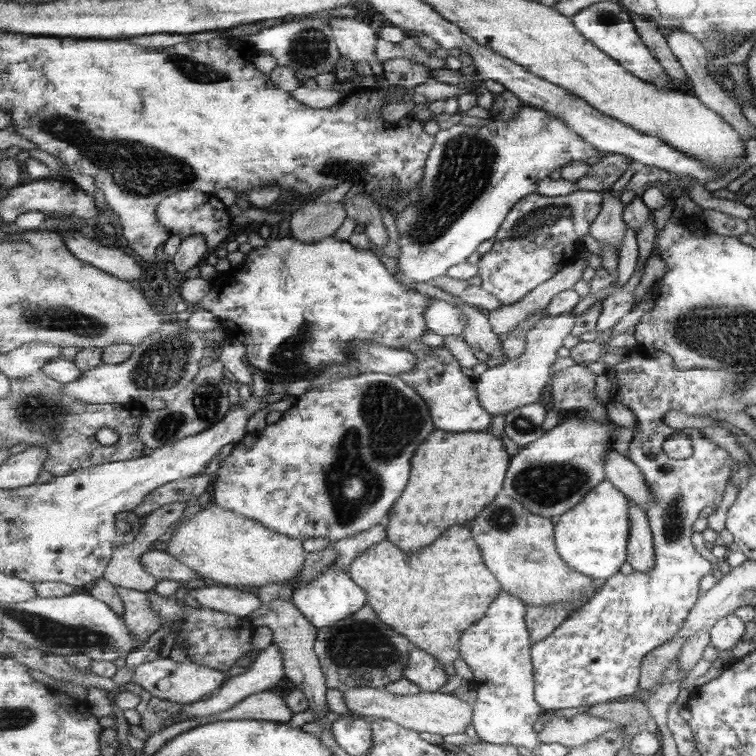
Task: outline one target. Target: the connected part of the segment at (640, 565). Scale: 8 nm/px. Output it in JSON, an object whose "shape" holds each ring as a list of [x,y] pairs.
{"shape":[[[630,501],[631,506],[631,534],[628,544],[628,562],[633,570],[649,572],[657,563],[655,540],[648,514]]]}

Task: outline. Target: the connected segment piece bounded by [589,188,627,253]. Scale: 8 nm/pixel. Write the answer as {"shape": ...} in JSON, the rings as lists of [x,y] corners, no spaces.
{"shape":[[[611,188],[601,190],[603,204],[599,216],[589,226],[589,235],[603,244],[609,244],[619,252],[627,223],[624,220],[623,202],[613,195]]]}

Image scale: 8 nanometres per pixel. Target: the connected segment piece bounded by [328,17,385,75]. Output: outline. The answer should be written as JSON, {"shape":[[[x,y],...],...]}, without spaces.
{"shape":[[[333,17],[328,22],[333,28],[338,48],[343,57],[353,62],[365,60],[372,68],[374,75],[383,75],[384,64],[377,60],[375,49],[379,44],[378,32],[371,24],[348,17]]]}

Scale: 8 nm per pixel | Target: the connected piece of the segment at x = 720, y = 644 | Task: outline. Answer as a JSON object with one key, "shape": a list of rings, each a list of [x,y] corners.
{"shape":[[[728,615],[717,621],[710,630],[712,639],[710,646],[719,650],[718,657],[724,658],[731,648],[735,648],[747,632],[747,622],[743,622],[739,616]]]}

